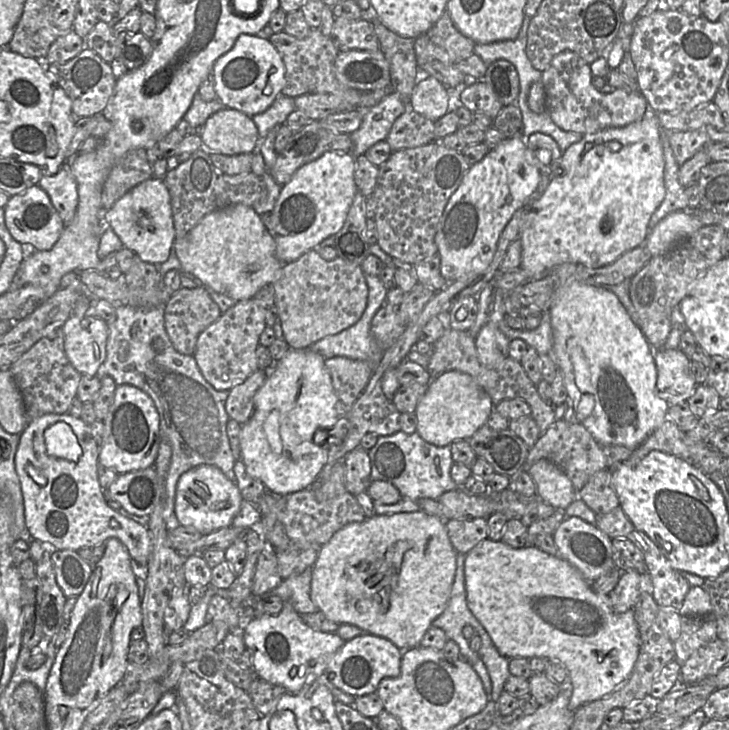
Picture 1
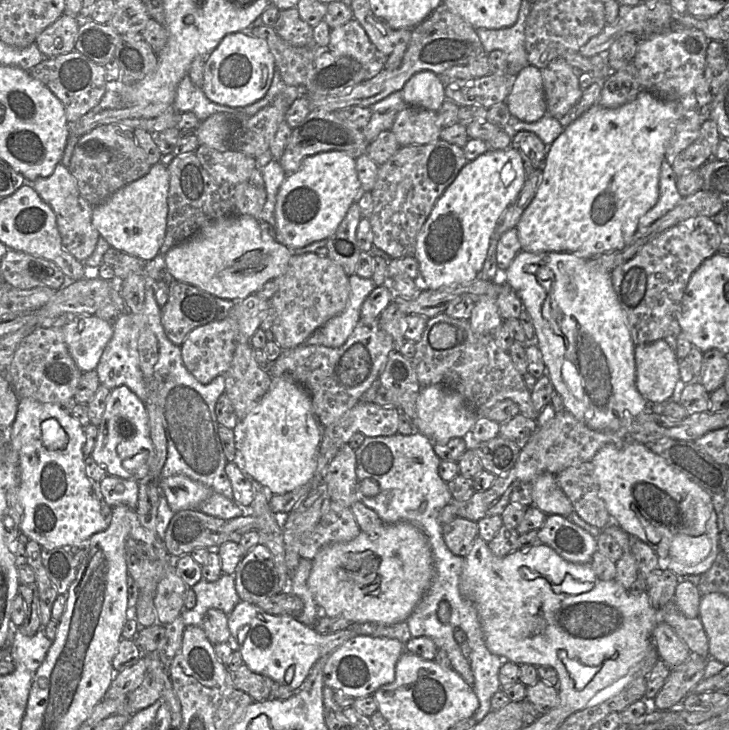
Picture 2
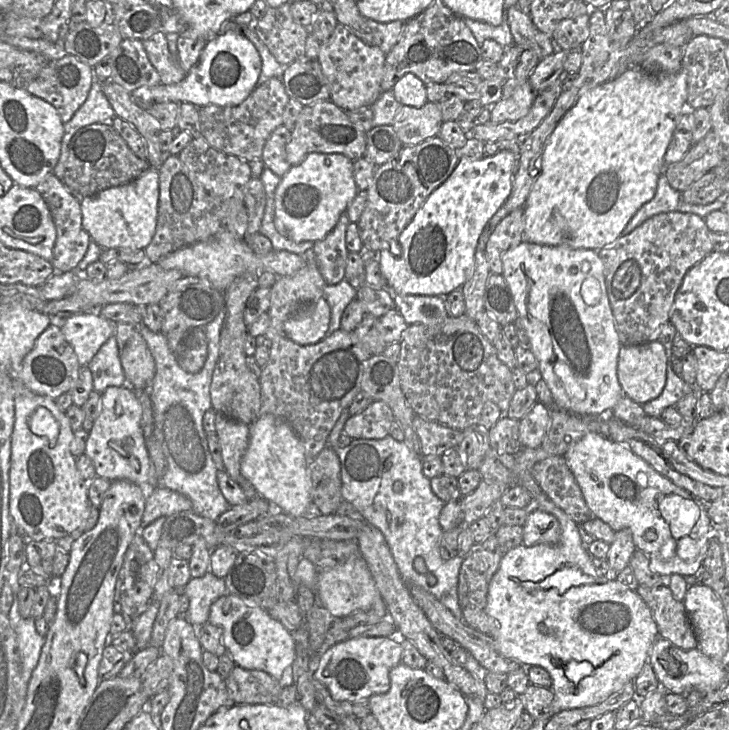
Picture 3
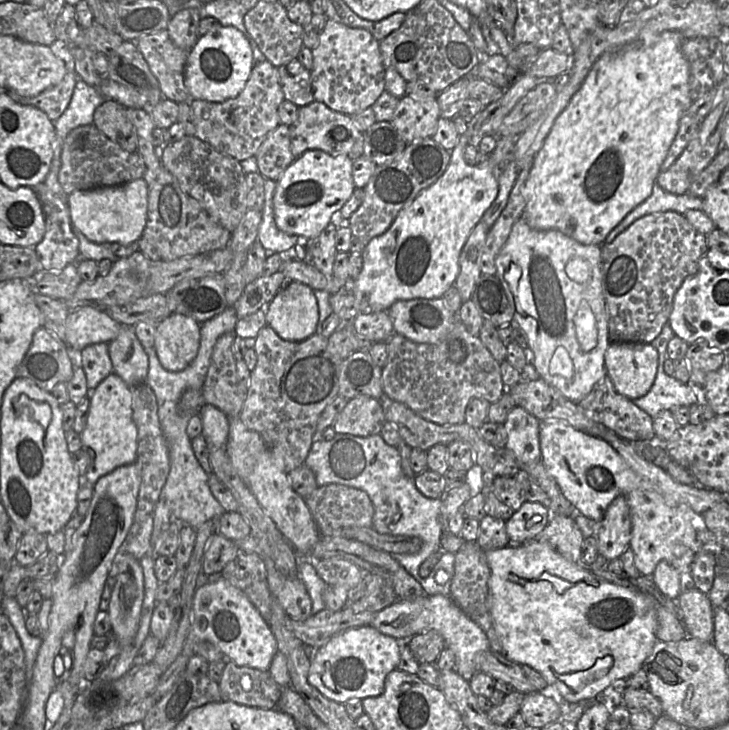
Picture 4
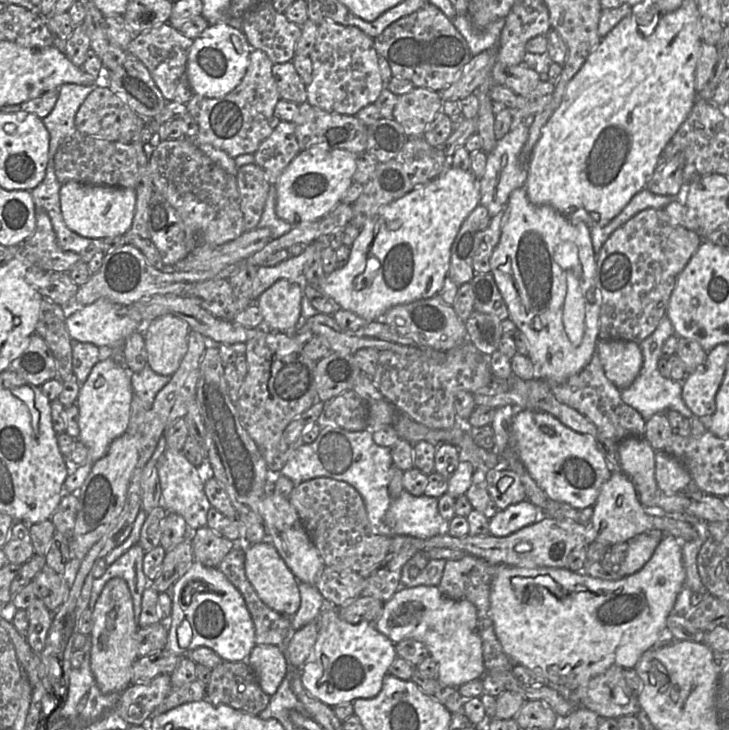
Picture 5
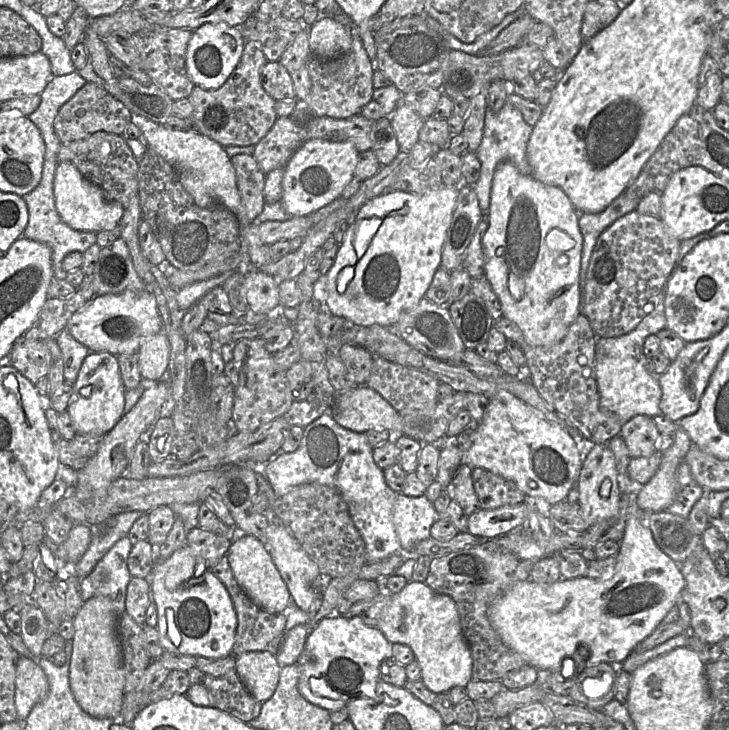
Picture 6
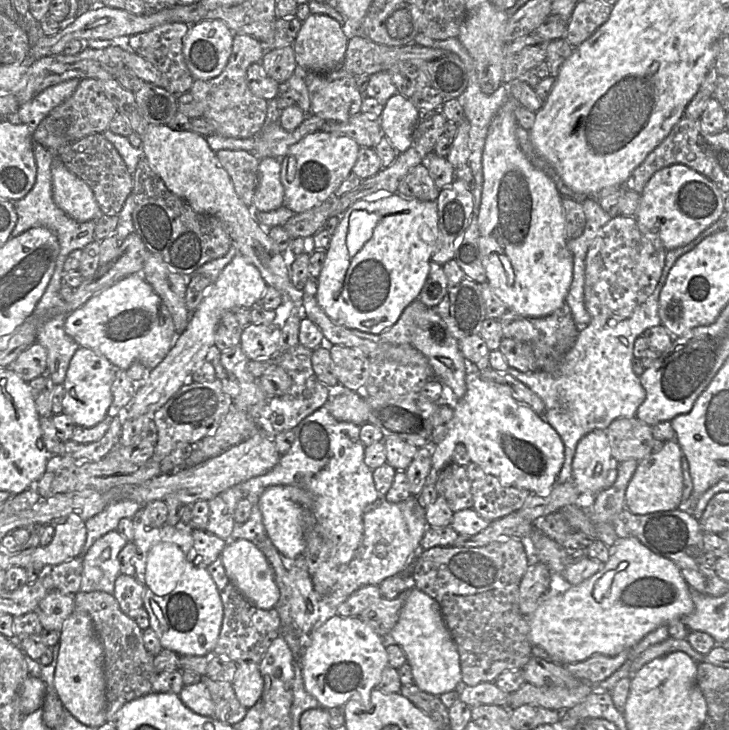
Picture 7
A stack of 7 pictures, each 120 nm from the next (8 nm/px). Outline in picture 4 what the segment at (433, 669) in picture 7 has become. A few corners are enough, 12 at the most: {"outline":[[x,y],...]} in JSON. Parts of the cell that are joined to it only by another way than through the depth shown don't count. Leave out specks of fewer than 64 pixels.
{"outline":[[441,594],[397,599],[370,625],[399,642],[439,632],[465,679],[490,650],[478,624]]}

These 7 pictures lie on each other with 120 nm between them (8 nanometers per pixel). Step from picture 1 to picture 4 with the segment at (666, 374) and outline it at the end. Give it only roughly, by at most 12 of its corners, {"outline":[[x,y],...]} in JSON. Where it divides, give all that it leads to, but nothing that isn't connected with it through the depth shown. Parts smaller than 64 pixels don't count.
{"outline":[[612,342],[604,360],[619,394],[650,391],[659,363],[651,344]]}

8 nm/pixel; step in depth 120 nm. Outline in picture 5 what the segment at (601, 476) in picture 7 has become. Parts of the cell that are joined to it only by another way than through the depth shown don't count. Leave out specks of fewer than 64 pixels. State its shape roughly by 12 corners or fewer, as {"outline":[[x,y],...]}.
{"outline":[[613,471],[587,526],[587,543],[610,547],[661,530],[680,541],[703,527],[647,513],[632,481]]}

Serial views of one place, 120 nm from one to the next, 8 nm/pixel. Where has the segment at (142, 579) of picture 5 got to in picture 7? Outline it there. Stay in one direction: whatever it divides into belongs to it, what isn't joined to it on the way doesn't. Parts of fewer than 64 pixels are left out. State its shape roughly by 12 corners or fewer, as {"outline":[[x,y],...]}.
{"outline":[[110,531],[82,557],[79,591],[113,594],[127,542]]}

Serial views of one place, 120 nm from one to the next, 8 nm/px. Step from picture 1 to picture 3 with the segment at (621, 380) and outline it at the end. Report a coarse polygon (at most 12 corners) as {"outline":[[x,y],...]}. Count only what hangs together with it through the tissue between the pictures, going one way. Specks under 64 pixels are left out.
{"outline":[[522,241],[502,276],[554,404],[610,418],[599,251]]}

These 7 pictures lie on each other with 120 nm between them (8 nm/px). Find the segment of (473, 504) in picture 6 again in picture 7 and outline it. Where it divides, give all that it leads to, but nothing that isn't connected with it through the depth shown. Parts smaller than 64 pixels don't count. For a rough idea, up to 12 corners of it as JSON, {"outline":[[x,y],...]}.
{"outline":[[466,466],[438,472],[435,488],[454,512],[473,507]]}

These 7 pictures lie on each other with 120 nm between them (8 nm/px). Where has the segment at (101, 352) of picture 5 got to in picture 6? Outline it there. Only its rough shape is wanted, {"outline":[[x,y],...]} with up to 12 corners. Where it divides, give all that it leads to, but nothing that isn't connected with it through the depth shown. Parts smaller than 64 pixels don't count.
{"outline":[[67,327],[55,339],[62,353],[64,380],[74,384],[91,351]]}

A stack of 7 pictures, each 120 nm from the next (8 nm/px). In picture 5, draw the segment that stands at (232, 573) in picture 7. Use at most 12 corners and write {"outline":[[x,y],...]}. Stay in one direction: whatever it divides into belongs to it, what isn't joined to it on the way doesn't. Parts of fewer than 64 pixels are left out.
{"outline":[[270,542],[244,544],[245,572],[262,601],[288,617],[298,581]]}

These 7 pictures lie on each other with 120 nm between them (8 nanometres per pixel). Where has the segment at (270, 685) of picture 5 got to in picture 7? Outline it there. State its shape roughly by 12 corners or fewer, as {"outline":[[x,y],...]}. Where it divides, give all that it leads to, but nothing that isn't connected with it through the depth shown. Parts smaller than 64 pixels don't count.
{"outline":[[237,663],[231,683],[246,708],[260,701],[264,680],[258,663]]}

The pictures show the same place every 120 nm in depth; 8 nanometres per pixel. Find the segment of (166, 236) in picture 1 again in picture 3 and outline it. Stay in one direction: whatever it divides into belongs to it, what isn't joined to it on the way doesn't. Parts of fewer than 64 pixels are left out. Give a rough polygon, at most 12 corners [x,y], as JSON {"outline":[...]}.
{"outline":[[159,169],[80,201],[104,248],[145,250],[156,230]]}

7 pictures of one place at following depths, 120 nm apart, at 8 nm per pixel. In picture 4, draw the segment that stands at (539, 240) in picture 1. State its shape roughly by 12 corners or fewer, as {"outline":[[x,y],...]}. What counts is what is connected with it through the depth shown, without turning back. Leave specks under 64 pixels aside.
{"outline":[[684,38],[604,53],[524,219],[584,245],[652,193],[692,105]]}

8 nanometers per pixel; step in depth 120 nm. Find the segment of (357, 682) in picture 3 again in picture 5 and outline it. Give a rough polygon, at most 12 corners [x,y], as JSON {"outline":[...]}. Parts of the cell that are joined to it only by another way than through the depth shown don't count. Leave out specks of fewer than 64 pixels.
{"outline":[[322,611],[300,669],[331,707],[378,695],[397,656],[373,622]]}

